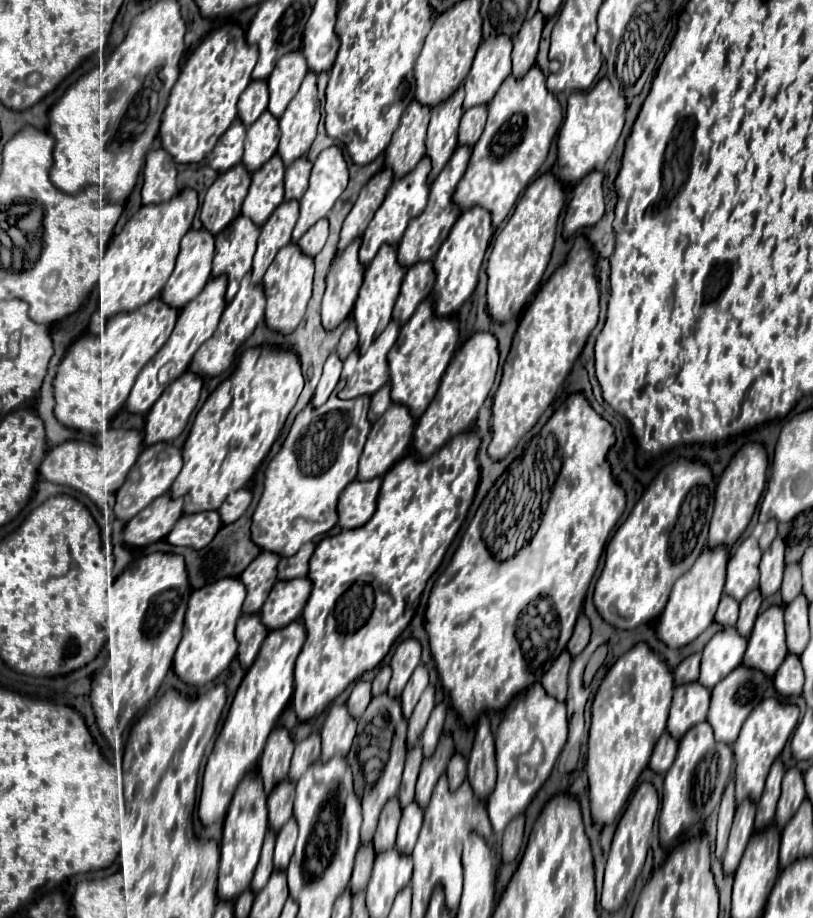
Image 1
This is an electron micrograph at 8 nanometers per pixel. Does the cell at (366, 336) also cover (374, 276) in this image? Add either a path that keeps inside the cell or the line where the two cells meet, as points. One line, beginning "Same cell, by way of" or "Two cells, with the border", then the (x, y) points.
Same cell, by way of (370, 327)

